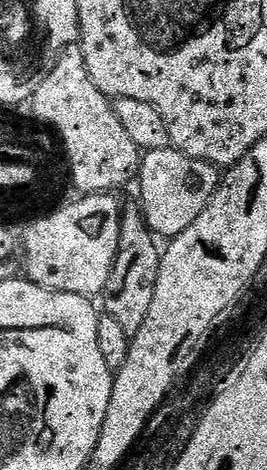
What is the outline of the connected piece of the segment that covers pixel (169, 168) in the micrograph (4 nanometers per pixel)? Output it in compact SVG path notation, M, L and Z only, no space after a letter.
M171 145L143 152L138 176L140 203L144 206L142 218L153 235L165 235L165 240L171 241L178 233L190 229L190 225L198 221L202 209L206 209L211 201L221 178L221 172L206 160L195 159Z

